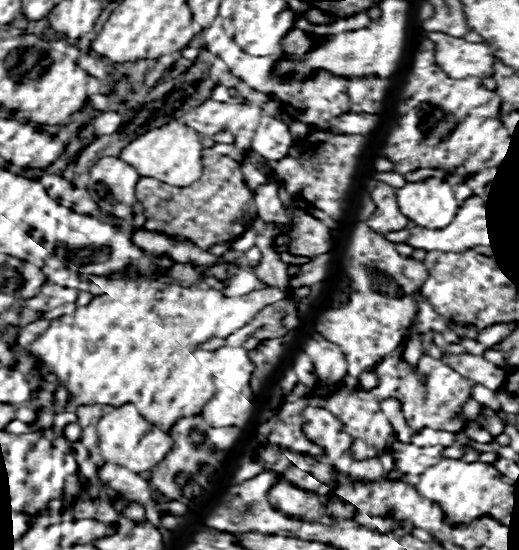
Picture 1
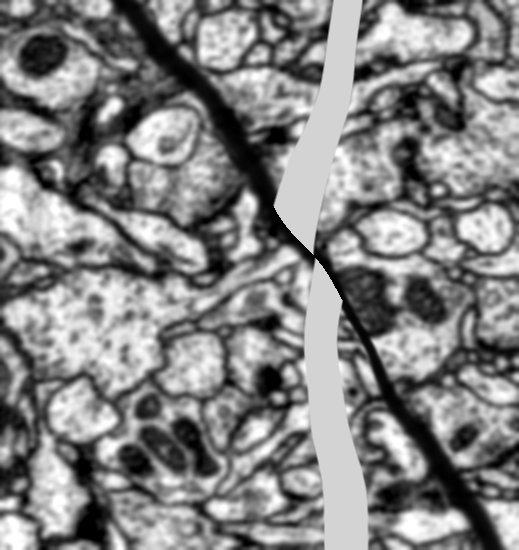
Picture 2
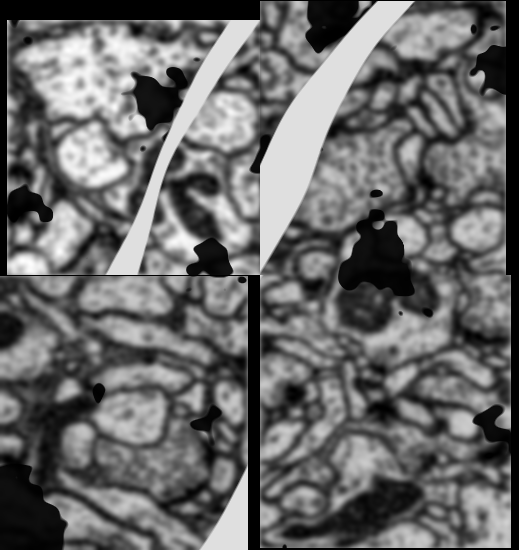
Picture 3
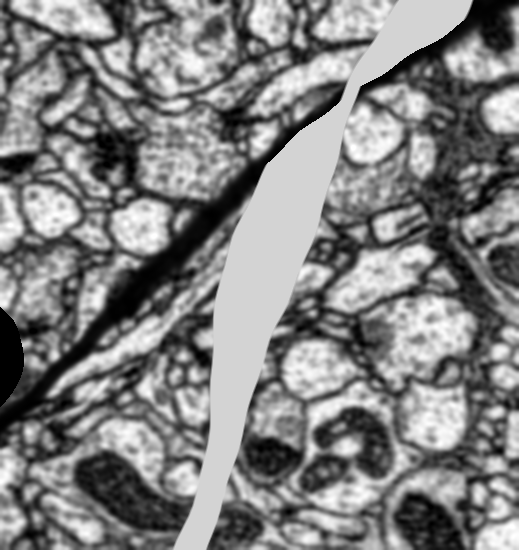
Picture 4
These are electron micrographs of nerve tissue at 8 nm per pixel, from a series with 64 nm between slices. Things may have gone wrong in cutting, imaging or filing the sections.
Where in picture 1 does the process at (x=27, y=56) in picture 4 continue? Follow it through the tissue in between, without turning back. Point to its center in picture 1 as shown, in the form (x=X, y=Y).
(x=450, y=19)

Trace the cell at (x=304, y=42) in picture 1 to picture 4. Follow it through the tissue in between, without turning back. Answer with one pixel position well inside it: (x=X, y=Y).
(x=253, y=49)

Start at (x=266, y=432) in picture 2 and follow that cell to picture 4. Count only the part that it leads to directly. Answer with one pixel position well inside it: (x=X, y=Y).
(x=196, y=406)

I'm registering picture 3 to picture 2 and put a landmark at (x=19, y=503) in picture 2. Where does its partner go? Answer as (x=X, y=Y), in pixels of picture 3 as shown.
(x=35, y=246)

